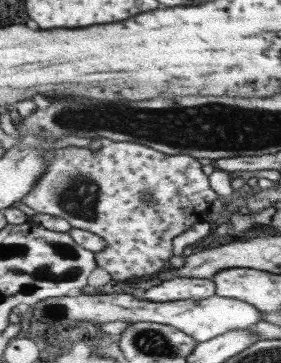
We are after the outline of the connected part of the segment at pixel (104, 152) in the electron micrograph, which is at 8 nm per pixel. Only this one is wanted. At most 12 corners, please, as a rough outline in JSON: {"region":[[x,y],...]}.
{"region":[[44,153],[19,203],[101,236],[117,282],[169,267],[213,201],[199,160]]}

